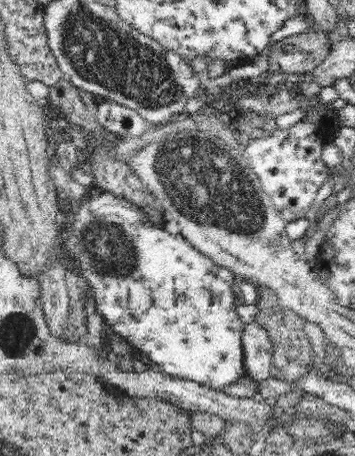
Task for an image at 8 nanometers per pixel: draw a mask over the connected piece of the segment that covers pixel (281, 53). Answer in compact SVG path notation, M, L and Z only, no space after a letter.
M317 29L294 33L272 46L269 69L273 74L304 74L314 70L332 51L328 32Z

